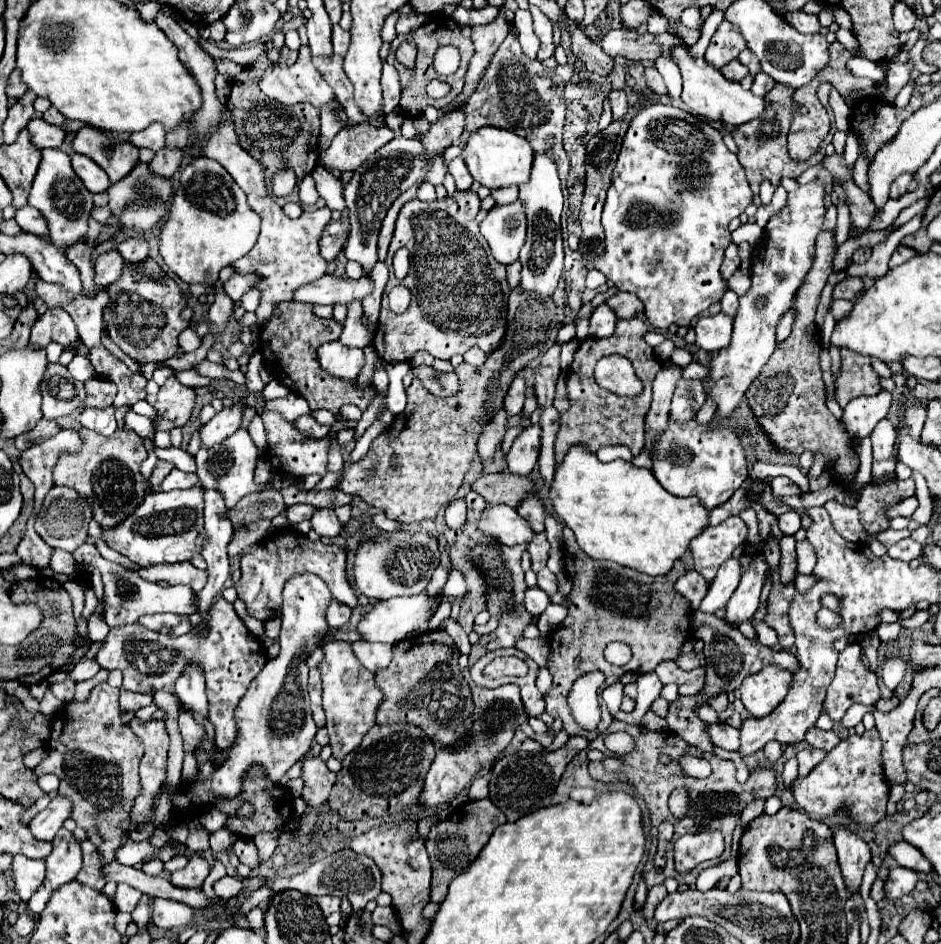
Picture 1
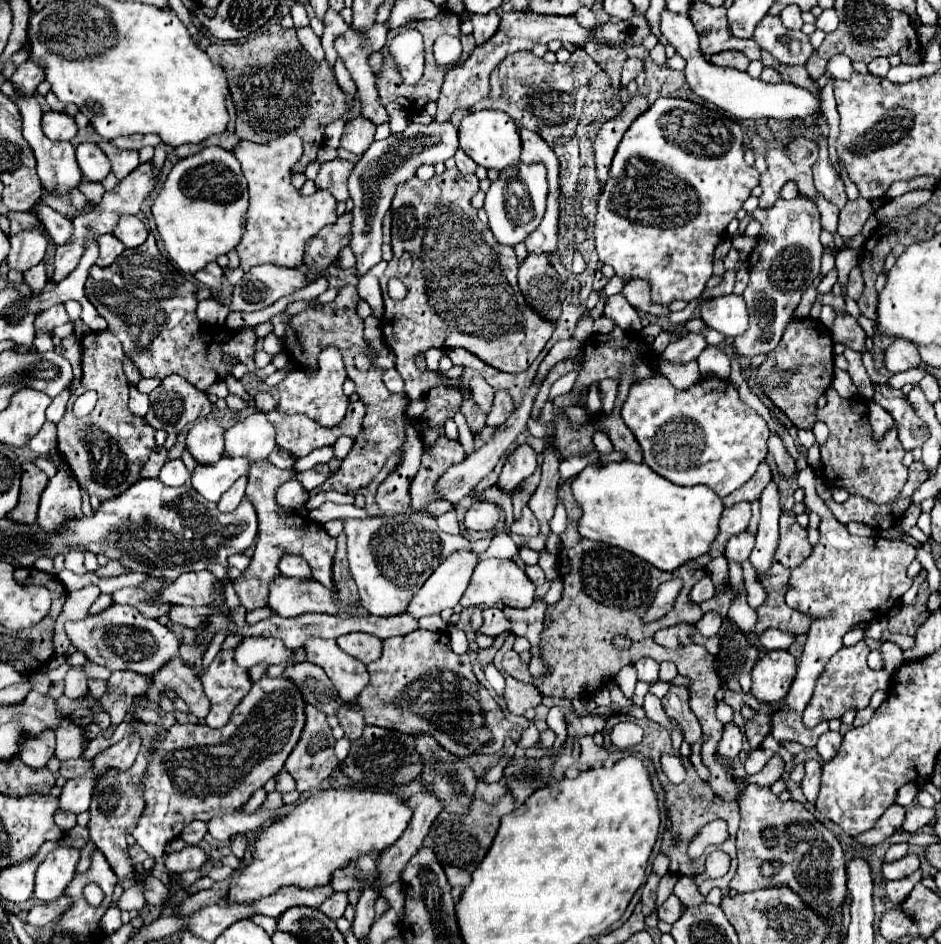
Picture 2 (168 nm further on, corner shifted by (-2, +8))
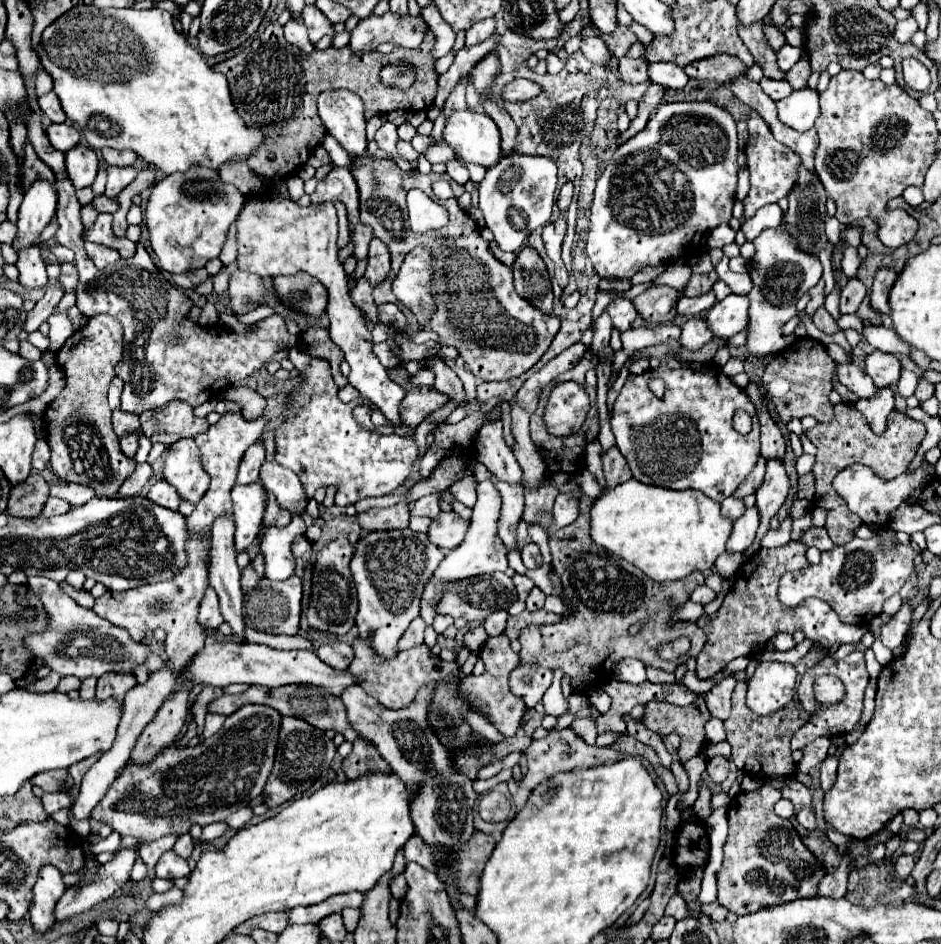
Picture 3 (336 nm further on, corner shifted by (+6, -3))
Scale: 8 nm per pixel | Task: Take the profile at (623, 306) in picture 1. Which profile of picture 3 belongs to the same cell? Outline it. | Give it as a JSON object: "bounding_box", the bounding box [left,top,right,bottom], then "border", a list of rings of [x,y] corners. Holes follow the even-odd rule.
{"bounding_box":[632,287,676,325],"border":[[[650,287],[644,293],[640,293],[632,303],[638,311],[638,315],[654,325],[670,323],[676,317],[676,289],[672,287]]]}

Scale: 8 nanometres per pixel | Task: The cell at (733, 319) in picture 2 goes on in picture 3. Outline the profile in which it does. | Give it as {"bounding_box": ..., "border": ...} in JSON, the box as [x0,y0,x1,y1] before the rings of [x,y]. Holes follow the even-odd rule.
{"bounding_box":[706,295,748,339],"border":[[[728,295],[706,311],[706,325],[714,337],[728,339],[746,329],[748,301],[744,295]]]}

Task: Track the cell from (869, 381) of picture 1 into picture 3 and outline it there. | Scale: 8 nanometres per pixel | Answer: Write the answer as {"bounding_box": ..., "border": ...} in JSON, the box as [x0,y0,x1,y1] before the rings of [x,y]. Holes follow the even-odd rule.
{"bounding_box":[812,307,840,335],"border":[[[820,307],[815,312],[812,321],[826,335],[836,335],[840,331],[840,327],[836,325],[836,319],[824,307]]]}

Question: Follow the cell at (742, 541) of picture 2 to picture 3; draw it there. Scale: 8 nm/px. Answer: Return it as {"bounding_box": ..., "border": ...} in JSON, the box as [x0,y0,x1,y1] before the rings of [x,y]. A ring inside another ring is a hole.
{"bounding_box":[726,507,758,553],"border":[[[752,507],[752,509],[746,509],[740,519],[734,521],[732,535],[726,543],[726,551],[744,553],[752,545],[752,541],[756,537],[756,529],[758,529],[758,511],[756,511],[756,507]]]}

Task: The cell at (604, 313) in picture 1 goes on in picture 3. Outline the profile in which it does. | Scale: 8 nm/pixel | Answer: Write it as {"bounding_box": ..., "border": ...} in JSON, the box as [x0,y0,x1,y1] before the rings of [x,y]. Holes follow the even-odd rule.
{"bounding_box":[608,299,638,331],"border":[[[614,299],[610,305],[608,305],[608,315],[612,319],[612,325],[618,329],[618,331],[626,331],[632,327],[634,319],[638,317],[634,305],[630,299]]]}

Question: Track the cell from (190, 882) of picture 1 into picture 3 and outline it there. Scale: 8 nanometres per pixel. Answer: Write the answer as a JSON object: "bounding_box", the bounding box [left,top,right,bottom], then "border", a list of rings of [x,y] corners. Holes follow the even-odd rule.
{"bounding_box":[156,851,190,879],"border":[[[166,851],[156,865],[156,877],[180,879],[180,877],[188,877],[188,875],[190,875],[188,861],[178,857],[174,851]]]}

